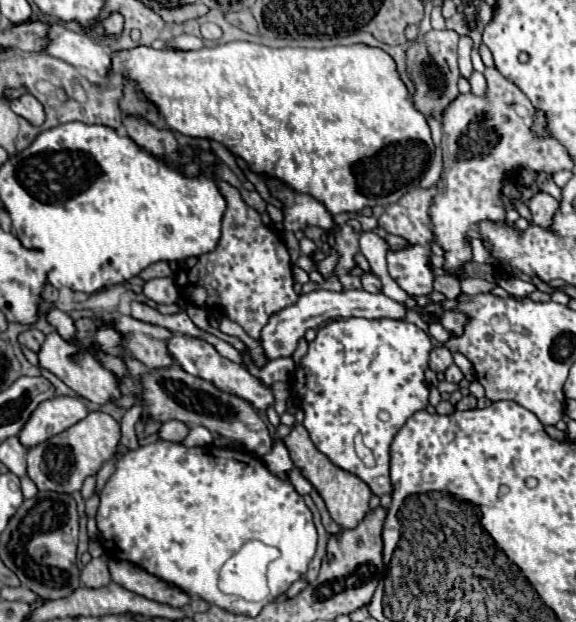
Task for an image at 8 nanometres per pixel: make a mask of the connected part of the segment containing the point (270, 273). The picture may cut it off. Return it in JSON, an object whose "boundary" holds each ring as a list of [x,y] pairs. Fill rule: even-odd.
{"boundary":[[[217,181],[217,185],[227,199],[221,241],[215,251],[183,261],[179,265],[177,285],[187,301],[199,307],[221,307],[231,321],[237,321],[255,339],[271,311],[281,311],[297,299],[289,253],[281,237],[261,223],[259,213],[243,203],[235,187],[225,181]]]}

